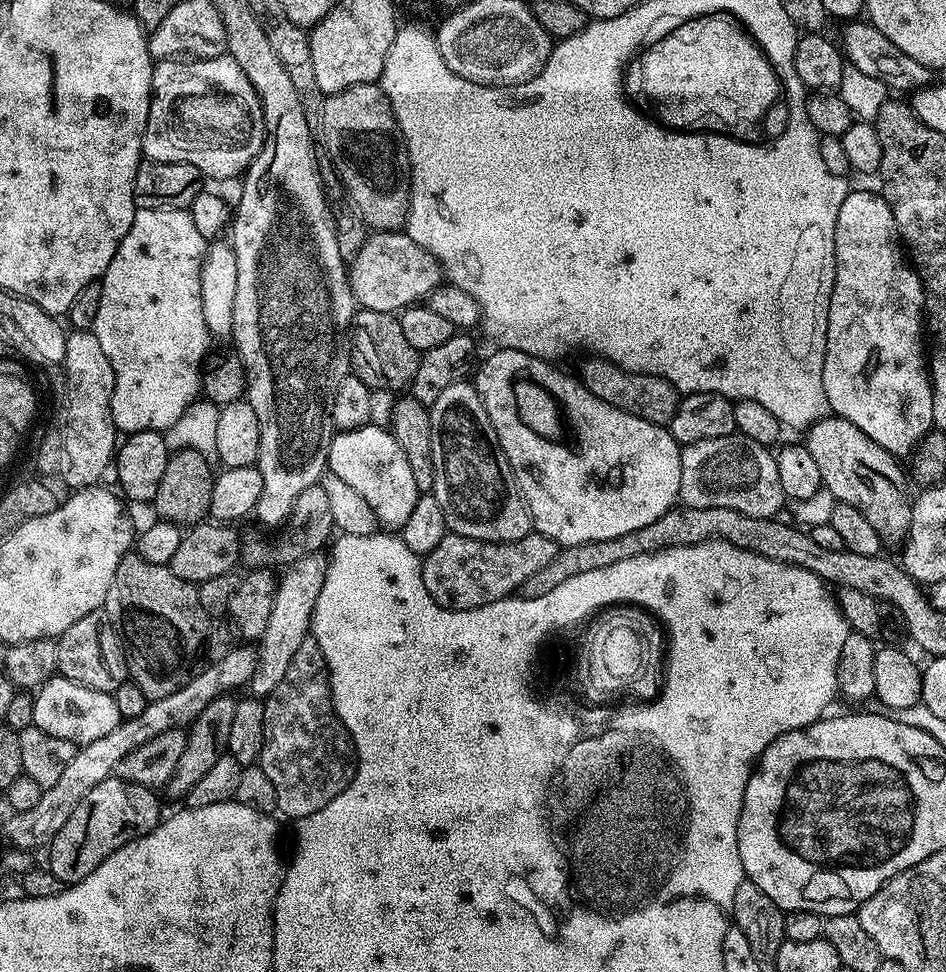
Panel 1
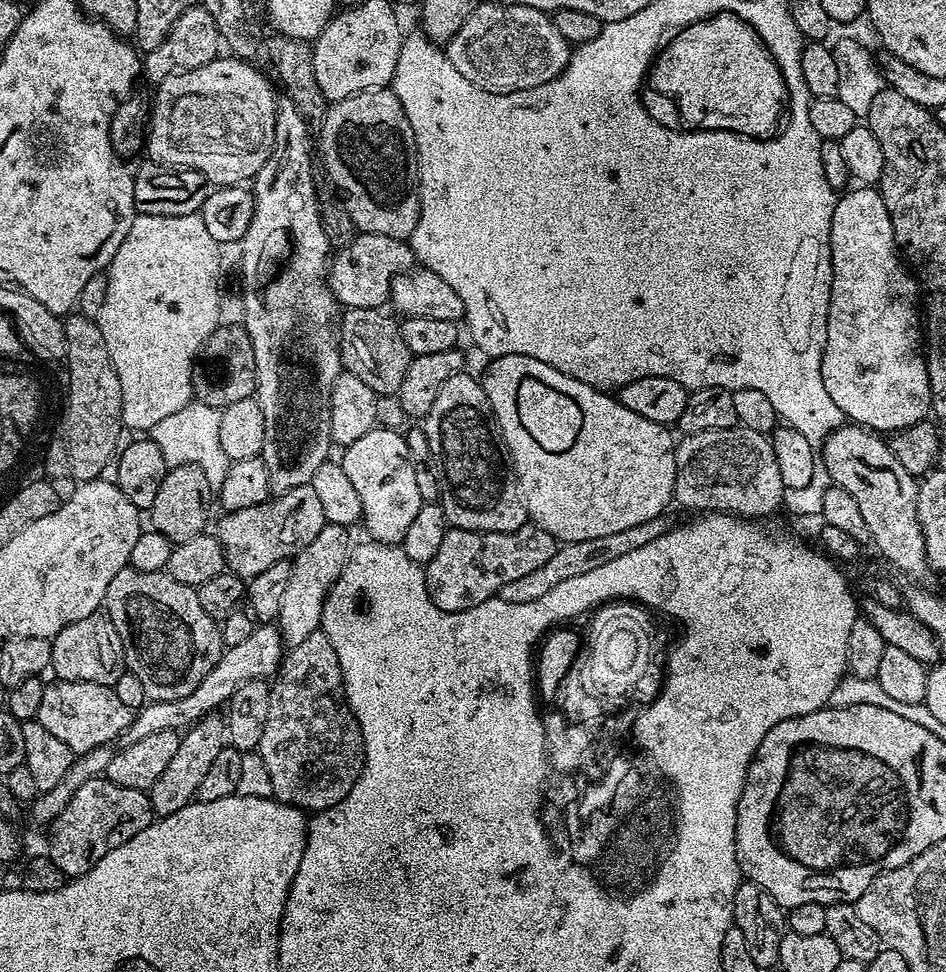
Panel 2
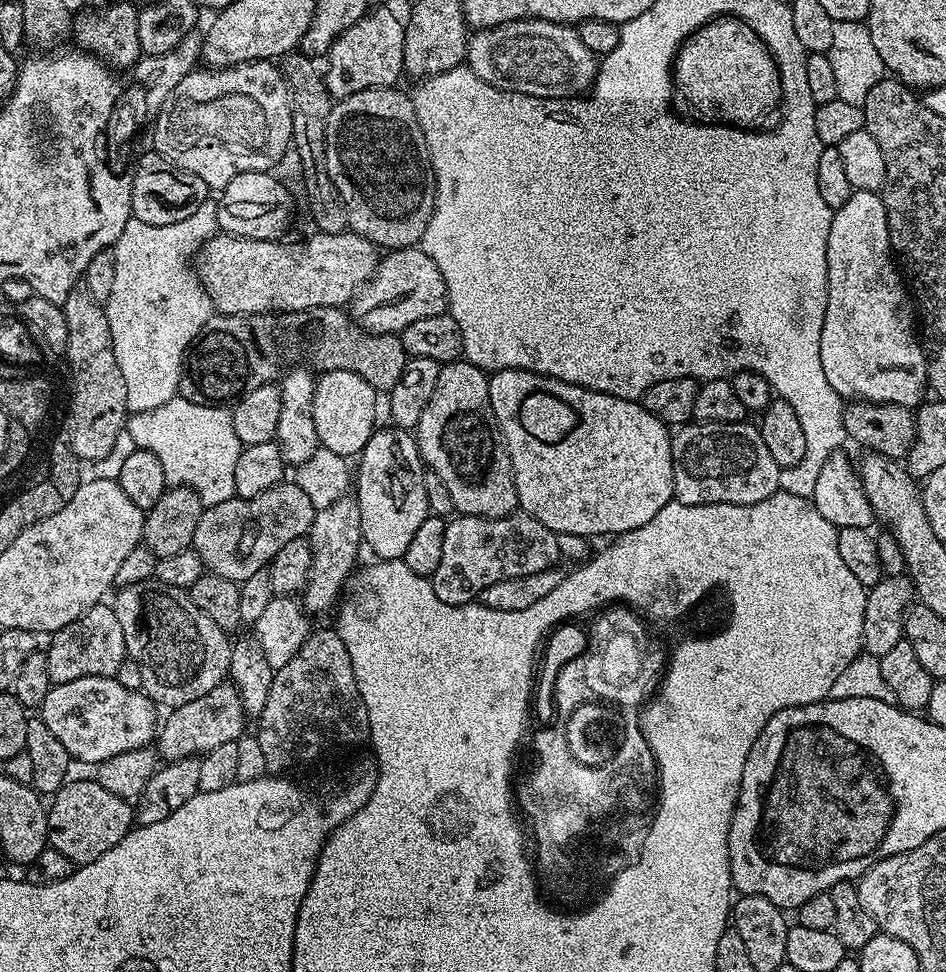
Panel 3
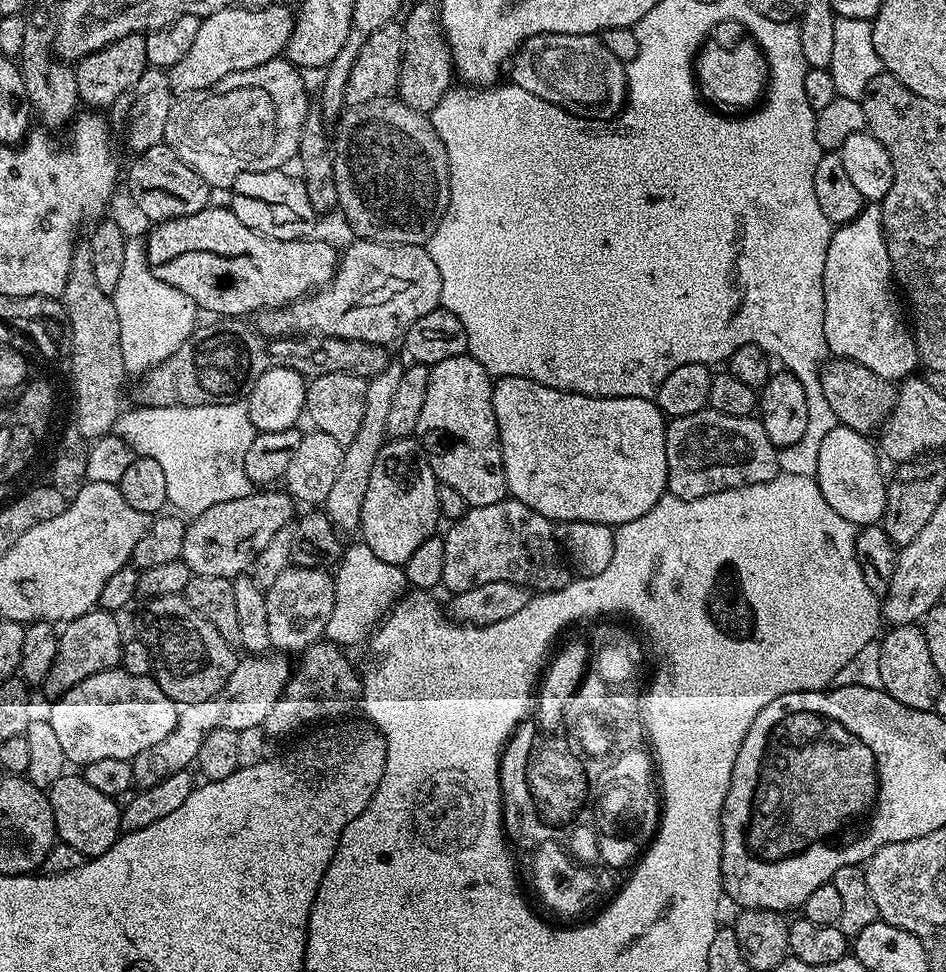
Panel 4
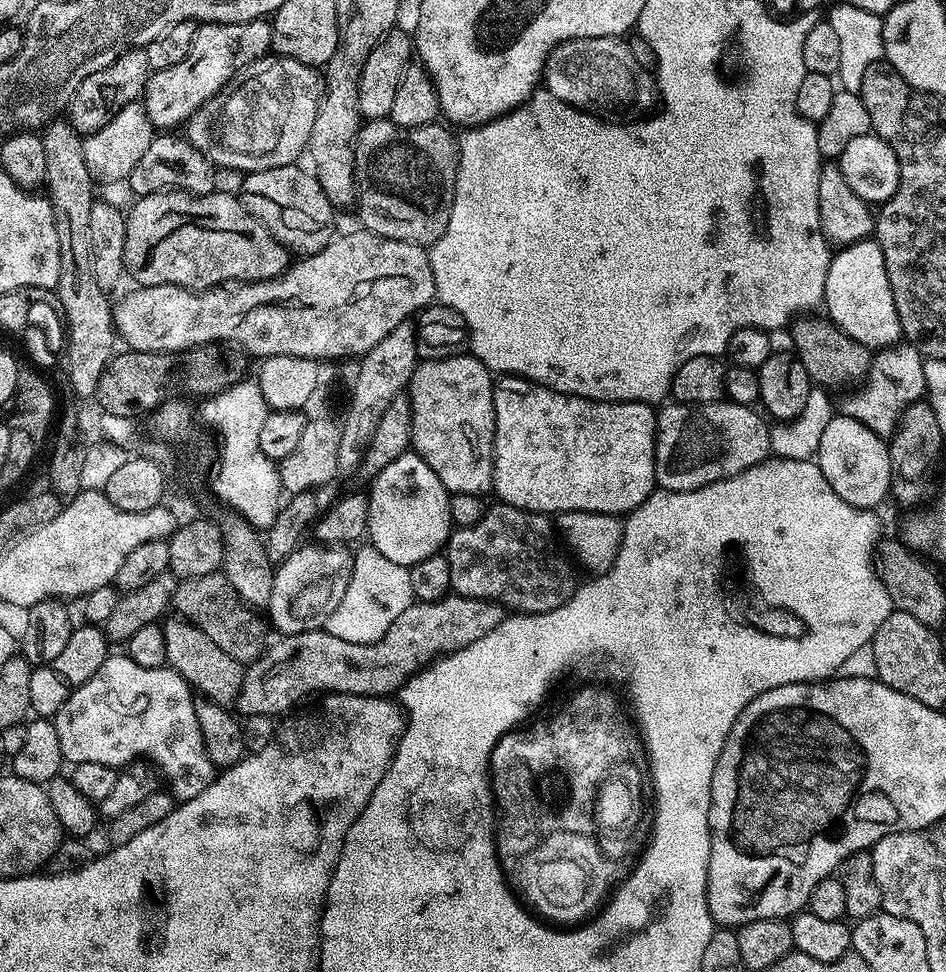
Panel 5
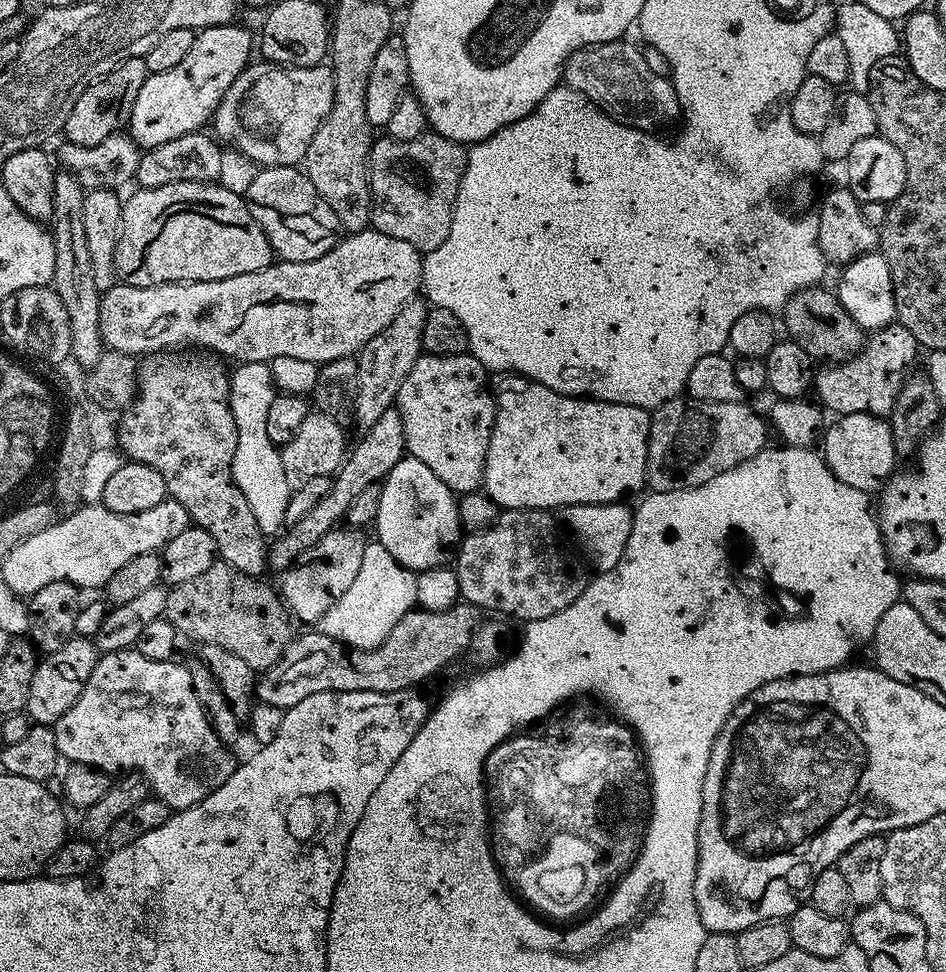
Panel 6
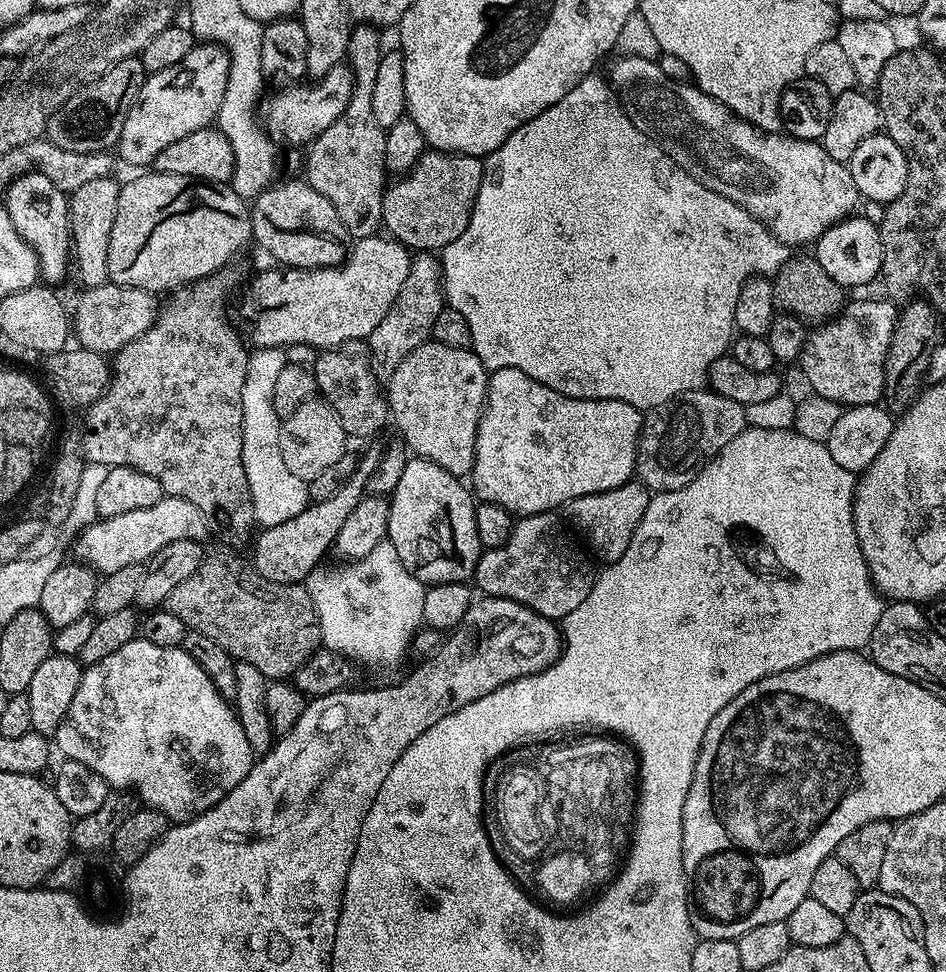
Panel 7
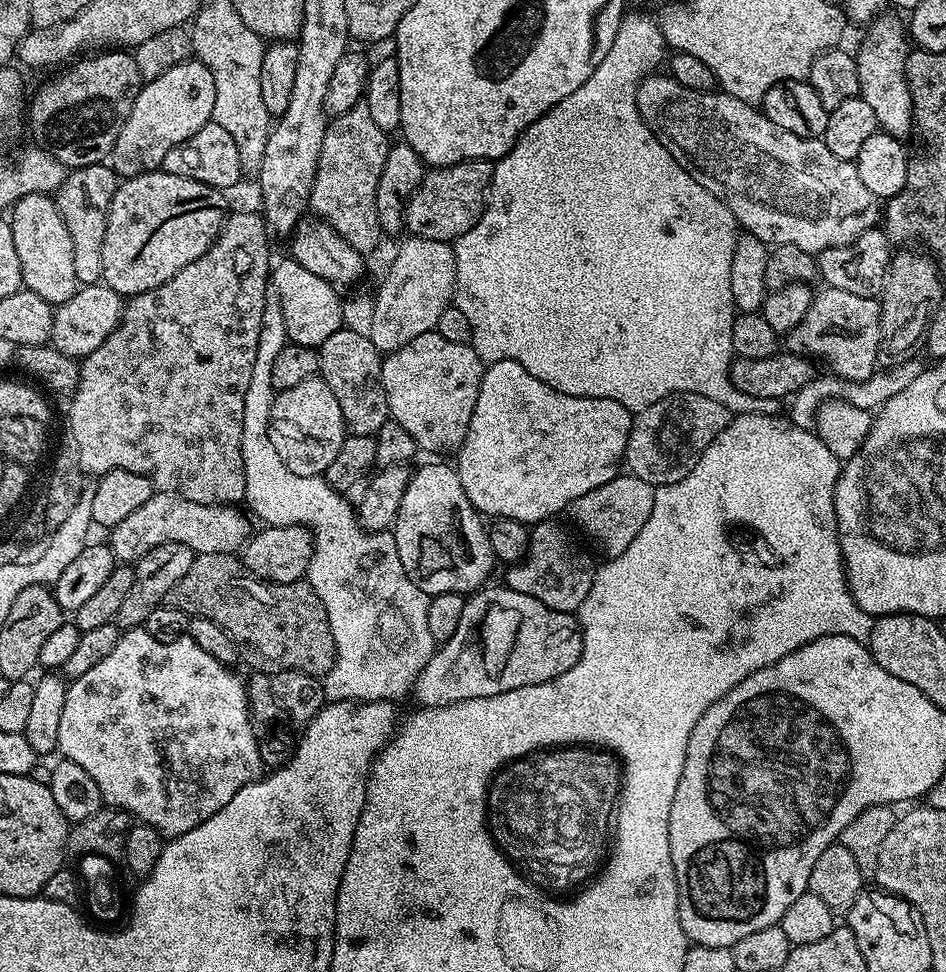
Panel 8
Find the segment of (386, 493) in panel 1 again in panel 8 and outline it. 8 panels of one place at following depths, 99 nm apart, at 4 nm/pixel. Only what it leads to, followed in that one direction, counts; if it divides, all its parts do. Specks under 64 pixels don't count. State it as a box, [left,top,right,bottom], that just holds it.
[394,464,494,598]

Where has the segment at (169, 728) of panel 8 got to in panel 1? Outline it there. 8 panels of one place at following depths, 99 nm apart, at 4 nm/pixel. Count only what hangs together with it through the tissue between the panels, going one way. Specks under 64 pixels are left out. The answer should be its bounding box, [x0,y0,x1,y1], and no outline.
[32,674,122,746]

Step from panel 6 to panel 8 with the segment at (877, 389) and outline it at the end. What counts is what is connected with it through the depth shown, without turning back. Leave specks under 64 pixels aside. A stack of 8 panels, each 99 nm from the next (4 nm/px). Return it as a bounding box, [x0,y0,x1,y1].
[786,287,880,380]

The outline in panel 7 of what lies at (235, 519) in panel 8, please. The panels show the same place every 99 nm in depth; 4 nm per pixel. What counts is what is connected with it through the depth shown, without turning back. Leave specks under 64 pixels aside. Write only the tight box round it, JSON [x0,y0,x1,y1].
[79,495,210,574]

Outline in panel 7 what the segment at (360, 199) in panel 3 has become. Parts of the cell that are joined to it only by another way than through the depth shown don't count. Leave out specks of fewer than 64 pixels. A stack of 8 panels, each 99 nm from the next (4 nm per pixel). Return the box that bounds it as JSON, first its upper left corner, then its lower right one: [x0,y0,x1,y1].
[383,150,484,250]

